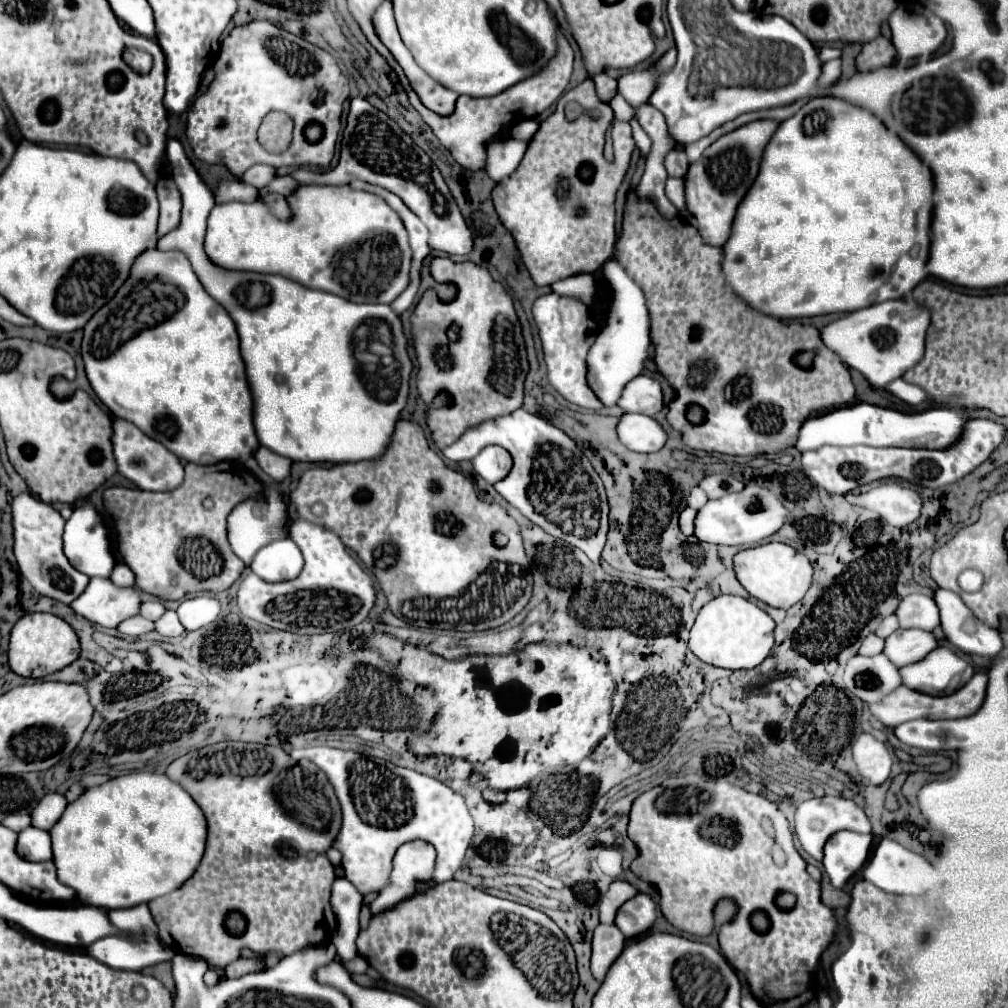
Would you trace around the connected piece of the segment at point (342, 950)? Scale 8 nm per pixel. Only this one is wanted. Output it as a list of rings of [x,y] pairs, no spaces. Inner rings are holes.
[[[336,879],[332,885],[332,911],[337,926],[332,943],[338,949],[340,959],[356,957],[356,937],[358,937],[358,915],[362,907],[362,895],[352,887],[348,879]]]

